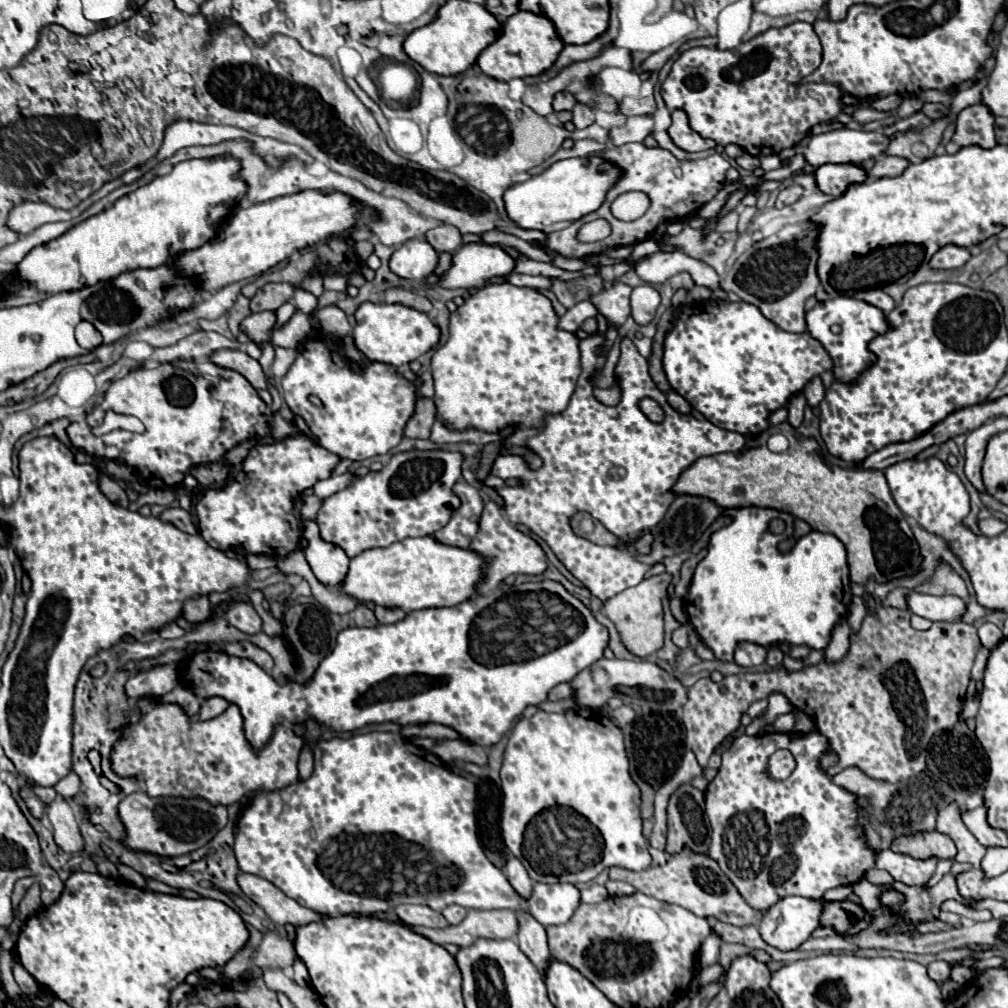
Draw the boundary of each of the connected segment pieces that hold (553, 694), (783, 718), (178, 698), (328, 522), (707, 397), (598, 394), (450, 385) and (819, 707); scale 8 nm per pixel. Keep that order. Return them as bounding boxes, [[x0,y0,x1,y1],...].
[[548,683,572,701],[774,709,798,733],[160,685,200,721],[316,449,462,557],[664,301,832,437],[594,381,620,405],[430,283,582,433],[682,607,982,781]]

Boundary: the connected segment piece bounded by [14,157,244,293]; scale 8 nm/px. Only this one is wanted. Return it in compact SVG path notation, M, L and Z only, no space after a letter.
M216 157L216 161L190 159L174 165L168 175L156 177L152 183L138 187L136 191L118 199L110 209L88 217L86 221L74 225L68 233L52 239L44 245L34 247L16 267L14 273L18 279L34 285L38 291L46 293L62 293L76 291L84 285L96 285L98 281L106 281L118 277L126 271L150 269L168 263L168 259L178 251L178 243L186 243L188 247L198 247L212 237L212 229L218 227L228 215L232 205L244 199L244 181L236 181L236 159L232 157Z

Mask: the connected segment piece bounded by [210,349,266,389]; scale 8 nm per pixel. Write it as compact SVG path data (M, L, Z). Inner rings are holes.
M222 349L222 351L216 351L212 357L210 357L212 363L216 363L218 367L224 367L224 369L234 369L238 373L242 373L250 385L254 389L266 389L266 375L260 367L260 363L256 359L252 359L250 355L242 353L242 351L232 351L232 349Z

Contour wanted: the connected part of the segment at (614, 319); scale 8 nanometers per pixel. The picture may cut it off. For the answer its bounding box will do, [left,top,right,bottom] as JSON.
[590,283,632,329]

